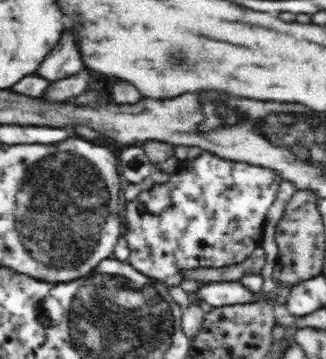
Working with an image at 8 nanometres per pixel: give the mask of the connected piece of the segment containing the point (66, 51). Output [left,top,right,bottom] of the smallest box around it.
[38,36,86,81]

